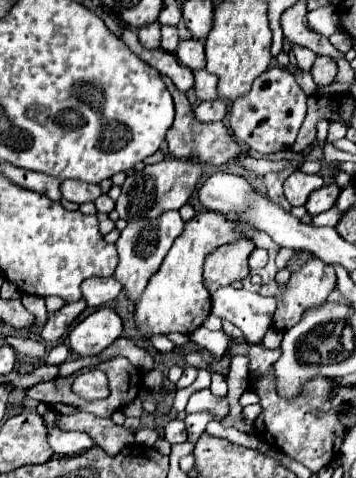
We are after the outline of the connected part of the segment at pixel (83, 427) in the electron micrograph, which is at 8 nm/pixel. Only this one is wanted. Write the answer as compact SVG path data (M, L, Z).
M68 413L56 421L62 431L84 431L88 433L108 455L120 453L124 447L134 443L134 433L116 425L112 419L102 419L92 413Z

